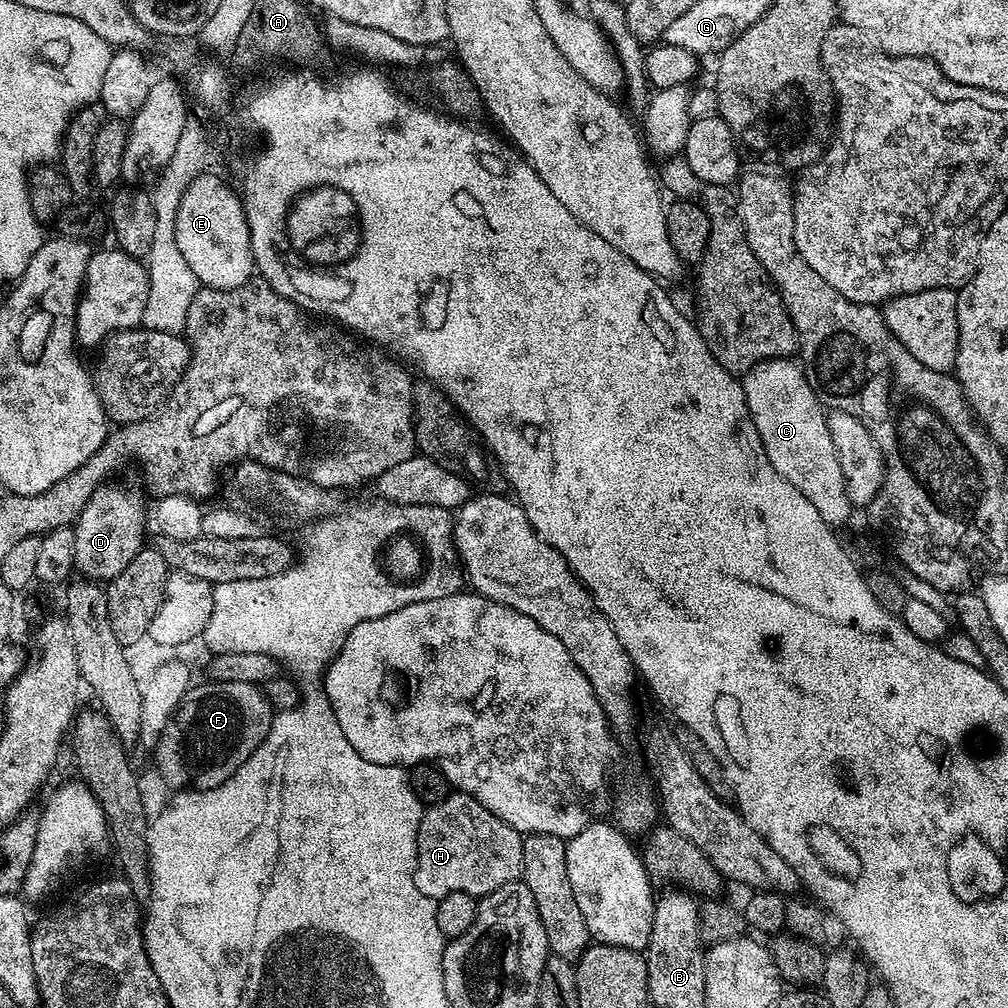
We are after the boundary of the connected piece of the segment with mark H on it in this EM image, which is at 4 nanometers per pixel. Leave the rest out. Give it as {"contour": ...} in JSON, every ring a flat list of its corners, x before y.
{"contour":[[459,790,453,791,437,804,427,805,424,816,418,826,418,842,416,843,416,873,414,882,422,894,437,902,446,894,461,892,477,898,483,898,506,886,510,882,520,880,524,870,524,836,514,830,502,818,498,818,482,802]]}

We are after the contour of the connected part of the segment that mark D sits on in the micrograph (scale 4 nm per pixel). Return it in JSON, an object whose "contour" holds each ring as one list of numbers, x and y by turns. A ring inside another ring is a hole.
{"contour":[[105,482,86,502,75,522,74,558,75,567,84,571,85,577,96,582,107,582,114,579,136,555,146,547,144,540,144,523,149,523,150,512,144,509,144,496,128,484]]}

